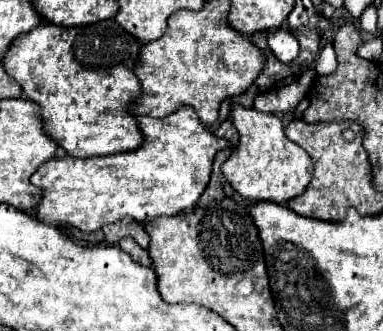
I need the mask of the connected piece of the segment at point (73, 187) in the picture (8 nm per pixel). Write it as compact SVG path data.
M179 108L177 112L165 118L141 116L139 130L143 132L143 144L133 152L101 156L101 158L71 158L71 156L55 156L41 164L37 172L31 176L31 184L41 188L41 200L35 208L35 218L43 224L51 226L71 226L81 232L95 232L109 222L117 222L125 216L135 222L149 222L157 216L175 216L185 208L191 208L201 198L205 186L209 184L211 164L219 150L229 146L225 138L217 138L211 134L205 124L197 120L193 108Z

